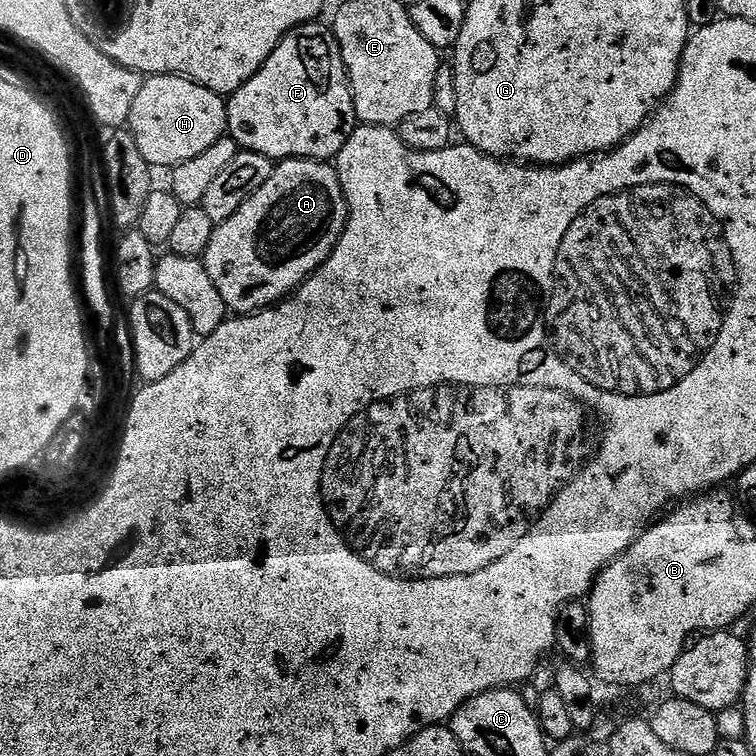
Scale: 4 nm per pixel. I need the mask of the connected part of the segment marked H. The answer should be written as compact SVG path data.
M149 76L145 79L142 90L138 90L138 98L134 98L127 127L134 142L138 142L138 150L149 166L156 170L168 170L190 158L198 158L202 150L210 150L214 142L225 136L228 130L228 105L225 97L206 86L196 84L187 76Z

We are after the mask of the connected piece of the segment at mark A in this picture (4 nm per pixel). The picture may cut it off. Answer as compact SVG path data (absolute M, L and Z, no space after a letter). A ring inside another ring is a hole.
M295 158L281 160L253 196L246 198L230 218L213 227L210 246L206 246L202 263L206 266L206 274L210 274L210 282L218 286L218 294L222 294L222 302L226 302L229 313L262 312L291 296L322 267L347 224L348 203L344 201L340 176L331 163Z

